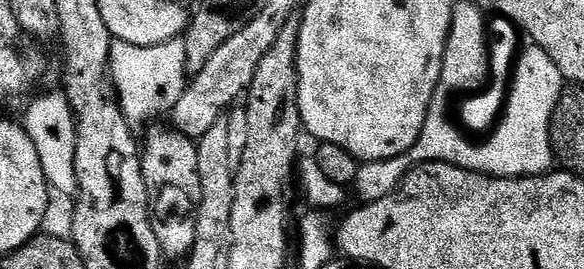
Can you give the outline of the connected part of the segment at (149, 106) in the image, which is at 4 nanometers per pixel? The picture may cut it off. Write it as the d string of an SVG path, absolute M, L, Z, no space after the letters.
M183 39L162 42L158 46L130 46L130 42L113 40L108 71L112 78L112 87L120 101L120 108L129 124L147 125L160 118L155 116L160 116L163 112L165 115L184 93L186 50Z

